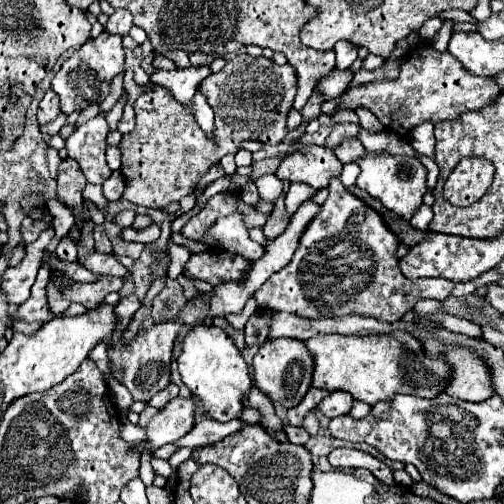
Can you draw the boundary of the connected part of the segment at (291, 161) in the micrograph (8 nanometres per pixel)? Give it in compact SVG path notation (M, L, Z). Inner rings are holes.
M305 145L301 151L287 155L275 175L281 181L299 181L307 183L313 189L323 189L333 177L339 177L341 171L343 165L331 149Z

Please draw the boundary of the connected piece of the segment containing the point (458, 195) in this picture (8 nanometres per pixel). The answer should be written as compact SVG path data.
M465 157L445 181L443 195L459 207L475 203L487 193L493 181L493 163L483 157Z

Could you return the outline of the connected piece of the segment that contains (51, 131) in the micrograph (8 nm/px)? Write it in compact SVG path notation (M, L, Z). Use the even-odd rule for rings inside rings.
M61 113L53 123L45 123L45 125L41 125L39 129L41 129L41 133L45 133L45 135L57 135L57 133L59 133L59 129L63 127L65 119L67 119L67 117Z

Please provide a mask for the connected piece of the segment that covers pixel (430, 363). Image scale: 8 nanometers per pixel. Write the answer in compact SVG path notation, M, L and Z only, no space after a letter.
M399 333L399 335L365 335L365 337L359 337L359 335L315 335L315 339L309 339L305 341L309 351L315 355L315 375L313 375L313 387L317 389L327 389L327 391L347 391L353 395L355 401L363 401L367 405L375 405L379 401L391 401L395 395L399 393L407 393L407 395L415 395L415 397L427 397L427 399L433 399L437 395L441 395L451 379L451 365L445 363L443 357L437 357L437 359L431 359L425 351L423 351L423 345L413 339L409 333Z

